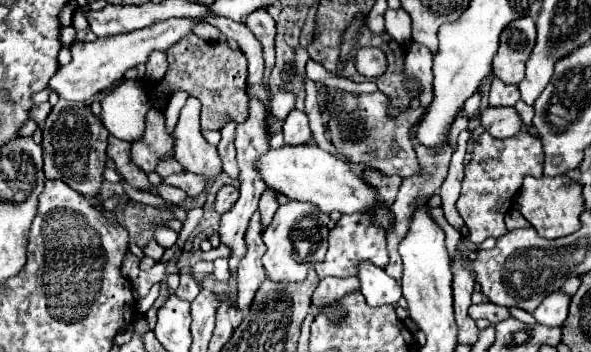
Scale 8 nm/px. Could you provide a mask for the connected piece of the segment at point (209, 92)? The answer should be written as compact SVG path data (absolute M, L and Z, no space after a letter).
M187 36L181 42L173 44L167 50L169 70L161 84L157 84L155 92L167 90L173 94L175 90L185 90L191 96L197 96L203 104L201 108L201 128L203 130L221 130L223 124L231 118L235 122L243 122L247 118L247 60L241 52L233 52L227 42L205 42L201 38Z

